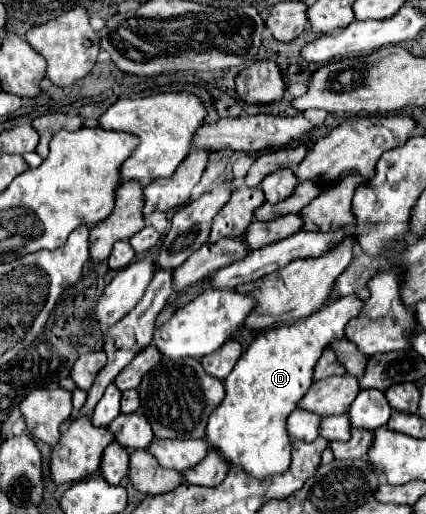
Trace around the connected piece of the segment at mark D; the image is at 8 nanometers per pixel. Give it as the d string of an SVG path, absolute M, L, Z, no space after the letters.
M355 295L339 297L325 305L321 311L301 319L295 325L281 325L273 327L259 337L253 339L249 349L239 357L235 369L225 379L225 399L221 405L211 413L207 423L207 439L209 445L219 449L219 453L231 463L241 465L249 475L263 479L263 475L277 475L287 471L291 463L291 437L287 433L287 417L297 409L297 403L303 399L307 389L313 383L315 363L319 361L321 353L331 341L345 337L345 325L363 309L363 301Z

